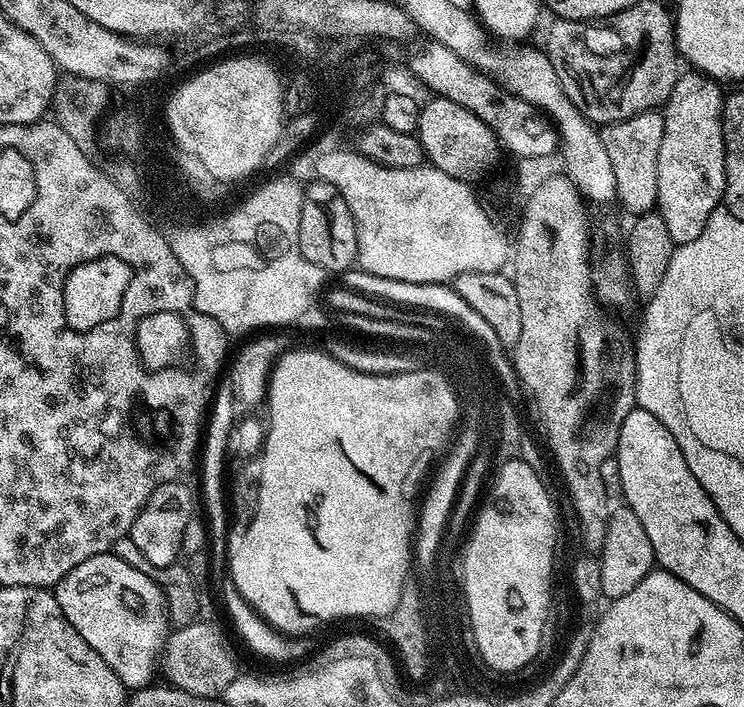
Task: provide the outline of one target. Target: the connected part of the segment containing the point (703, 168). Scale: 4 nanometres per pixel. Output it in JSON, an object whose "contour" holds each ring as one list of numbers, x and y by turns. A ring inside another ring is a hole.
{"contour":[[695,70,685,71,678,78,670,98,662,106,664,133,662,147,658,149,658,198,656,208,662,222,670,229,670,238,678,244,694,242,702,234,702,226,724,199,724,98,721,85,710,76]]}

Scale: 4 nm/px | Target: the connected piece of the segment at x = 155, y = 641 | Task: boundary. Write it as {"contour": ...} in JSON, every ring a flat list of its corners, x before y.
{"contour":[[109,550,74,566,54,585,54,595,70,626,98,650,102,662,118,674,125,689,146,688,153,683,152,671,157,671,158,653,170,631,170,621,162,590,142,570,122,562]]}

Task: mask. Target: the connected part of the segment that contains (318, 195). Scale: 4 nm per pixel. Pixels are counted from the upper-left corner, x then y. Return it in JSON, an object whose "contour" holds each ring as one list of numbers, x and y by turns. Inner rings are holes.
{"contour":[[313,179,309,188,303,189,304,201,300,215,298,242,304,257,325,273,341,274,351,269,358,260,358,238,356,223,350,214,350,206,342,194,330,182]]}

